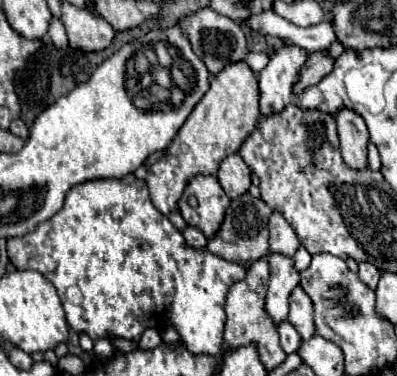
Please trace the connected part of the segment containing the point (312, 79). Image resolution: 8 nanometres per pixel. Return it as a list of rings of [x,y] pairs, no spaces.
[[[318,50],[318,52],[312,52],[308,56],[308,64],[304,64],[304,72],[300,72],[300,84],[296,84],[296,96],[312,86],[312,84],[318,84],[324,76],[328,76],[334,68],[334,58],[328,56],[328,50]]]

